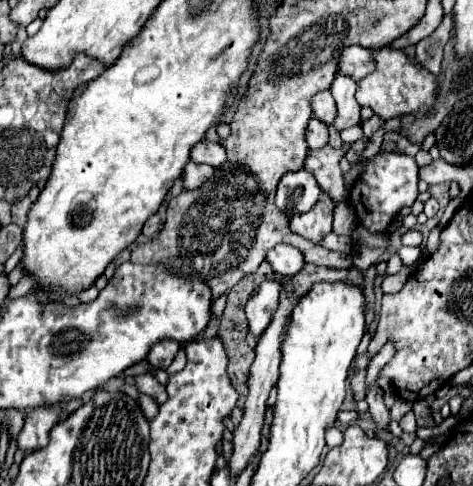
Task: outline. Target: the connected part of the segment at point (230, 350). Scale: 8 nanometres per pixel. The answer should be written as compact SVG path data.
M262 262L256 272L246 274L246 278L242 278L242 280L228 292L228 304L226 304L224 314L220 316L218 336L222 338L222 342L224 342L224 346L226 346L226 354L228 354L228 358L230 358L230 362L228 362L228 374L230 374L230 380L232 380L234 390L240 394L240 400L246 396L246 374L248 374L250 364L254 362L254 352L252 352L252 348L246 344L248 322L246 322L244 306L246 306L248 298L254 294L254 290L258 288L258 282L272 280L272 276L274 276L274 270L270 270L270 264L268 264L268 262Z

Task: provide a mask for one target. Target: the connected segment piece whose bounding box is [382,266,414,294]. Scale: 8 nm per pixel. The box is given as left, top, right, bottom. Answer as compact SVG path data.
M404 266L398 274L394 274L394 276L386 276L386 278L382 280L382 292L384 292L384 294L396 294L396 292L406 284L410 272L414 272L414 268Z

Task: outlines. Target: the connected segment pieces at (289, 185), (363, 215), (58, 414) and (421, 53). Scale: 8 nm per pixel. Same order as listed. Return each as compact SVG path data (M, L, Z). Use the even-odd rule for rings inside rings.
M290 172L278 184L276 204L286 216L294 216L300 212L308 212L318 202L320 192L322 190L310 172Z
M382 152L368 160L364 172L354 182L348 204L354 208L358 224L364 226L370 234L382 234L388 230L392 220L404 206L412 206L418 196L418 164L412 156L402 152Z
M44 406L40 410L32 410L26 416L26 424L20 432L20 440L18 440L18 448L32 452L32 450L40 450L48 444L48 432L50 428L62 418L64 406Z
M452 12L444 14L444 20L442 20L442 24L438 26L438 30L436 30L432 36L424 38L424 40L416 46L416 58L418 58L418 62L420 62L426 70L430 70L432 74L438 74L438 72L440 72L442 48L444 48L444 44L446 44L448 38L450 38L452 22L454 22L454 14L452 14Z

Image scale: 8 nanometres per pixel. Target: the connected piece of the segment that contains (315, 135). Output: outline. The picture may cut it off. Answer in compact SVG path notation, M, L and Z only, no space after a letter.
M312 118L306 128L306 144L310 150L324 148L328 144L328 126L318 122L316 118Z

